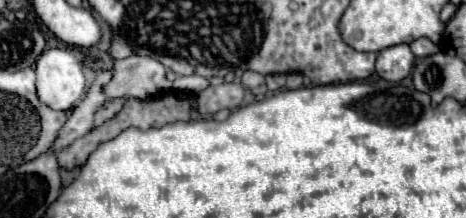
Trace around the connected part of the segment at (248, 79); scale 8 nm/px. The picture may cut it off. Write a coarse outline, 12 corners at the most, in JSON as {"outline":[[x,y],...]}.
{"outline":[[244,72],[242,84],[258,88],[264,84],[264,76],[258,72]]}

